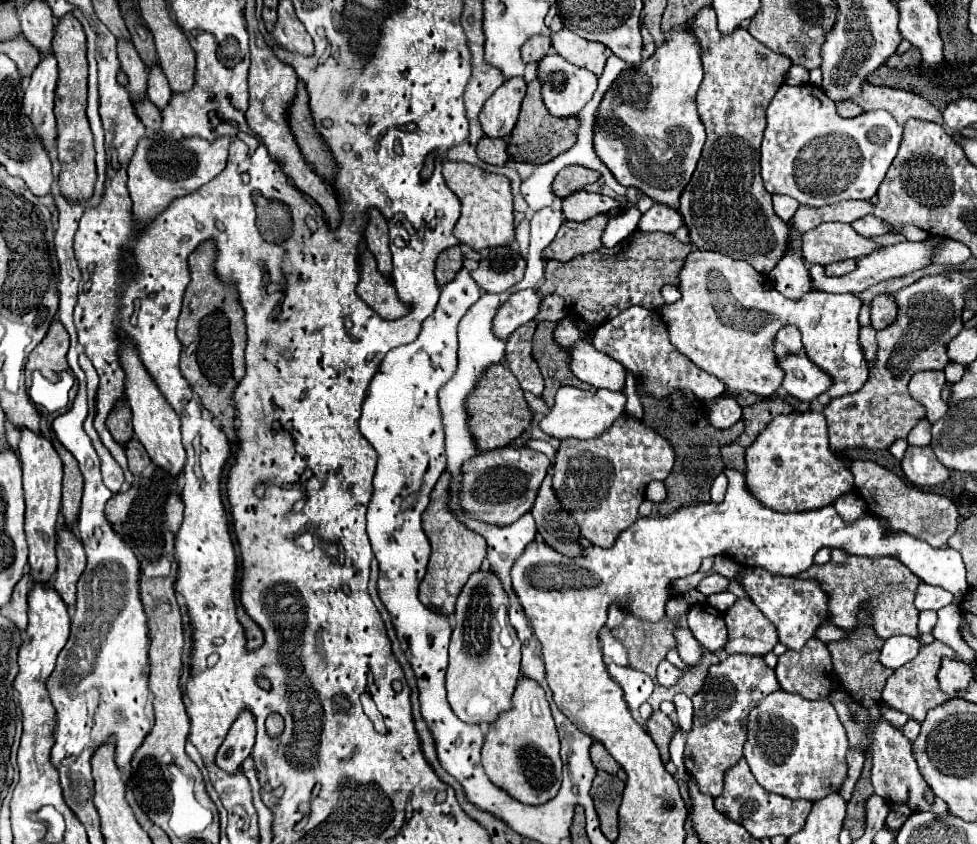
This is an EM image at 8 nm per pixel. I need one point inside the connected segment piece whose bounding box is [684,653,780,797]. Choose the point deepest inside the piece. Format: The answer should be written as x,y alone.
732,687

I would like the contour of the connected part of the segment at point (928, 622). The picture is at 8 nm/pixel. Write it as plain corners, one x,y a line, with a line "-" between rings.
922,611
920,613
920,623
918,623
918,629
920,633
930,633
936,625
936,611

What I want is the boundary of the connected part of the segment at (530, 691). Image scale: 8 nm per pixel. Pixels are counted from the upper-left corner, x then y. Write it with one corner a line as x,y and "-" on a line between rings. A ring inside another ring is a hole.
522,679
516,687
512,703
514,707
508,713
502,713
486,733
482,747
482,765
488,779
506,791
512,799
522,801
524,805
542,805
556,797
562,783
562,759
556,725
550,715
544,689
536,685
536,681
-
532,699
540,699
540,717
534,717
530,711

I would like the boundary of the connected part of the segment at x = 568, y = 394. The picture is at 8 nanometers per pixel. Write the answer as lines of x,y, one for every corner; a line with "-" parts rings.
560,387
556,393
556,401
548,415
540,421
540,429
550,437
578,437
578,439
590,439
598,437
598,433
604,433
620,415
624,415
626,395
624,393
612,393
606,389
598,391
582,391
576,387

